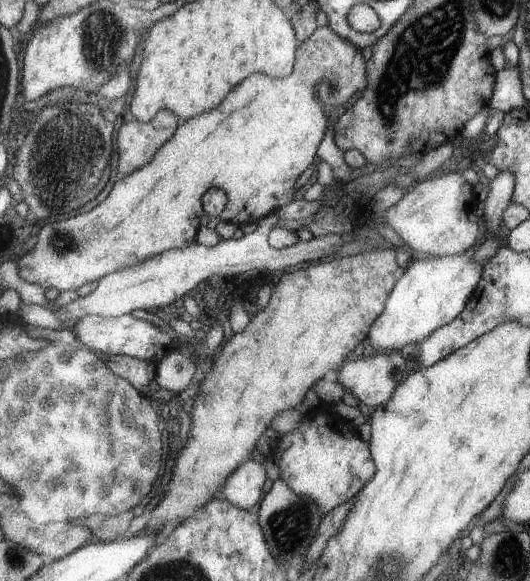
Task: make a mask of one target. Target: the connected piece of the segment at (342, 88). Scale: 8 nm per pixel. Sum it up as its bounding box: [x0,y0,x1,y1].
[16,25,366,291]

